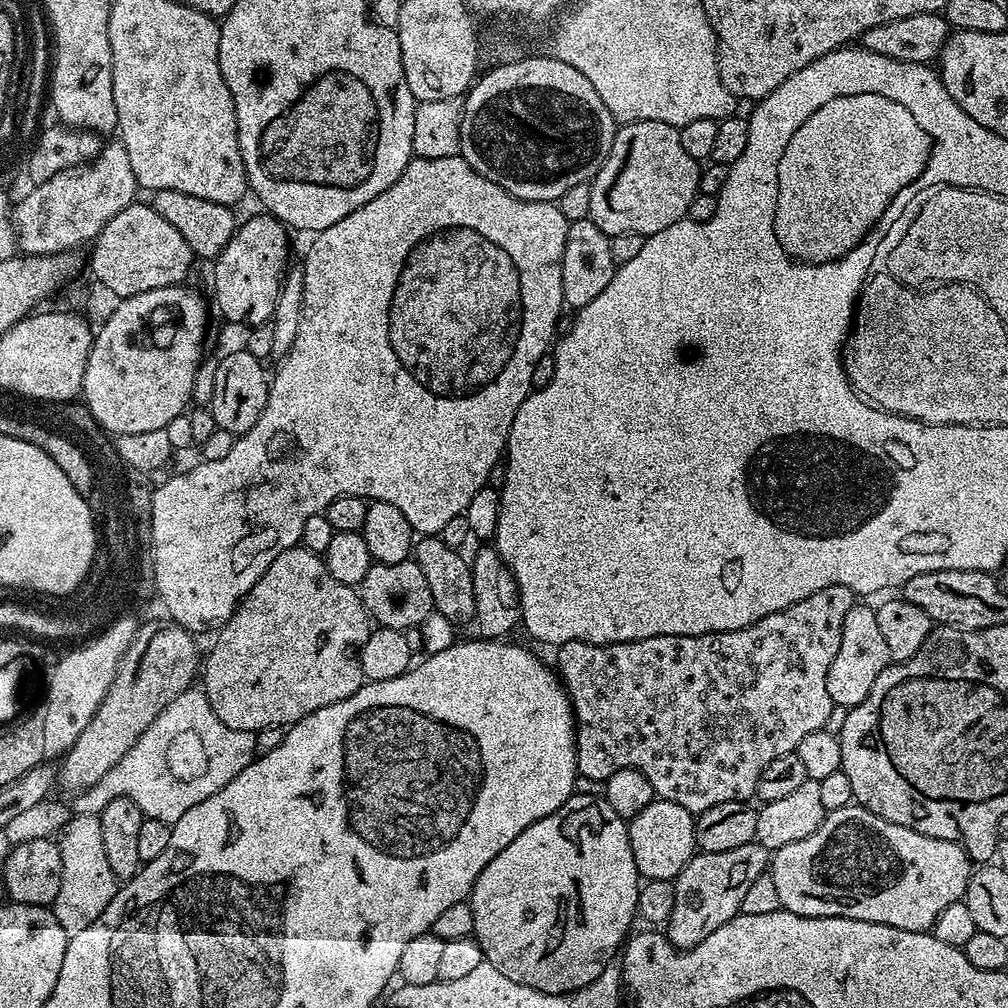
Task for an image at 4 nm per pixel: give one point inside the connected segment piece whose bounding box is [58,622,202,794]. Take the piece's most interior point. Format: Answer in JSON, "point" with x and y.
{"point":[161,661]}

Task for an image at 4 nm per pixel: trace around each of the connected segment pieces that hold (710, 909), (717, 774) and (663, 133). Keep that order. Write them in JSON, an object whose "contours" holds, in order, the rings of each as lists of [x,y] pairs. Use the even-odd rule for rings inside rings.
{"contours":[[[[755,842],[737,846],[735,850],[697,851],[674,881],[674,914],[670,914],[666,925],[668,939],[677,949],[690,950],[698,942],[710,938],[718,926],[740,915],[742,898],[748,887],[754,883],[754,878],[765,875],[769,868],[768,849]]],[[[826,586],[826,590],[818,590],[818,594],[810,594],[810,598],[802,598],[802,602],[786,606],[786,610],[766,614],[766,618],[754,622],[748,628],[729,632],[707,632],[701,636],[655,636],[617,644],[591,644],[575,640],[559,645],[555,649],[554,668],[568,691],[568,700],[572,703],[576,718],[577,773],[583,779],[585,776],[588,780],[603,782],[618,770],[633,768],[650,778],[650,786],[654,786],[659,799],[678,802],[678,806],[693,814],[710,810],[710,806],[722,806],[722,802],[751,801],[756,795],[762,770],[766,770],[766,766],[770,766],[774,758],[782,758],[782,754],[794,752],[798,742],[802,742],[806,734],[821,731],[827,725],[824,723],[834,713],[830,694],[826,694],[826,674],[830,674],[830,662],[834,662],[834,654],[838,654],[838,646],[842,643],[842,622],[846,622],[846,613],[857,600],[856,593],[846,586]]],[[[633,120],[624,122],[616,129],[616,137],[610,146],[610,154],[590,181],[590,210],[588,219],[596,223],[609,238],[618,234],[653,236],[666,226],[685,219],[690,202],[700,190],[701,165],[682,147],[680,129],[666,122]]]]}

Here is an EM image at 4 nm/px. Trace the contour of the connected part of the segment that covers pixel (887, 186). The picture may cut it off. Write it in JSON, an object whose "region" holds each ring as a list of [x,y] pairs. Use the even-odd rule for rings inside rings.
{"region":[[[818,111],[797,125],[792,134],[795,143],[786,150],[780,166],[776,227],[782,248],[796,260],[808,264],[828,262],[854,250],[904,184],[914,182],[923,172],[908,164],[908,156],[912,156],[908,152],[908,140],[904,140],[904,148],[896,148],[900,140],[884,140],[892,148],[880,148],[880,140],[876,144],[868,140],[872,136],[872,124],[852,124],[852,120],[844,120],[844,112]]]}

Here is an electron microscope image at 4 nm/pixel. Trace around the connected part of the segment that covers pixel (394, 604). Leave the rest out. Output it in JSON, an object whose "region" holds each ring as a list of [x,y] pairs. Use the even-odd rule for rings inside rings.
{"region":[[[409,558],[393,564],[373,563],[366,578],[358,585],[360,600],[369,617],[381,628],[401,630],[419,629],[425,620],[433,615],[432,595],[426,582],[426,574]]]}

